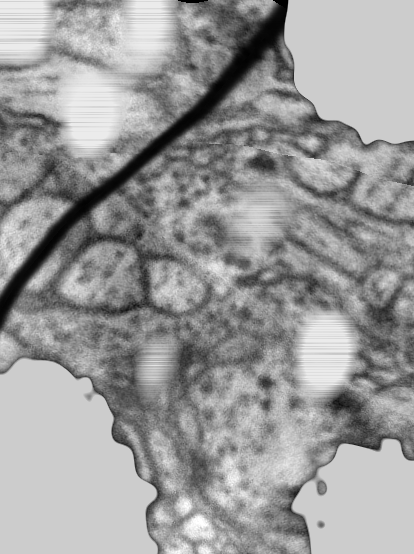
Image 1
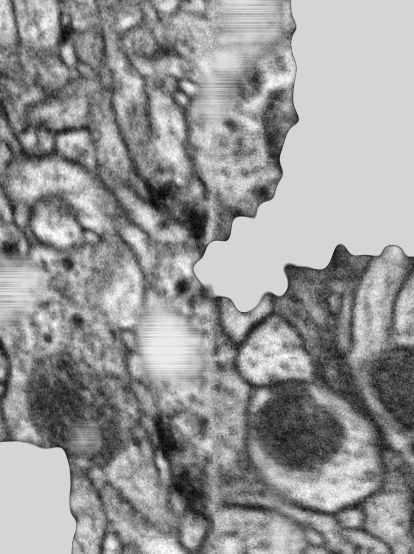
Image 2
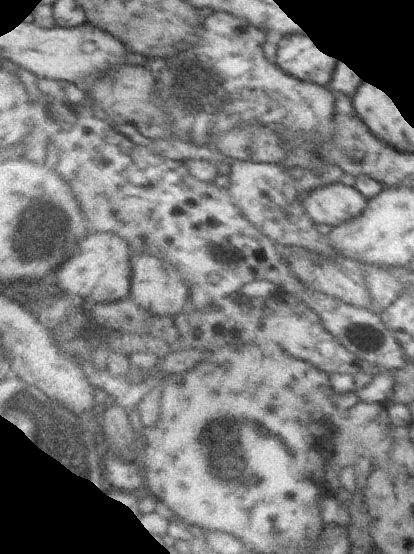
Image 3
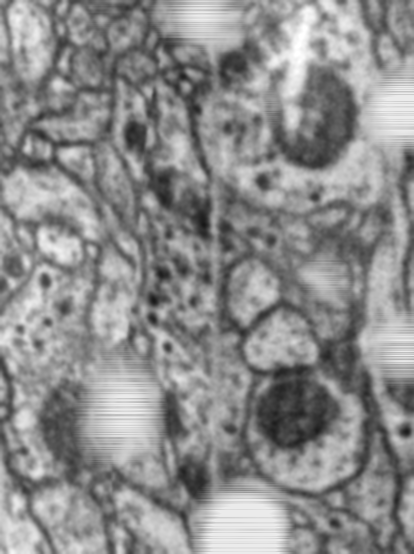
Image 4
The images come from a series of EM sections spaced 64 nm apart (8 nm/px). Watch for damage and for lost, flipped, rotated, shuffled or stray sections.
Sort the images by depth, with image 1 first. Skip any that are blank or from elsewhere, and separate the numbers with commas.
1, 3, 4, 2

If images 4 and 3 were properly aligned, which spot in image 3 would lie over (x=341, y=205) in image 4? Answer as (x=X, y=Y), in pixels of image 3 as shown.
(x=153, y=411)

